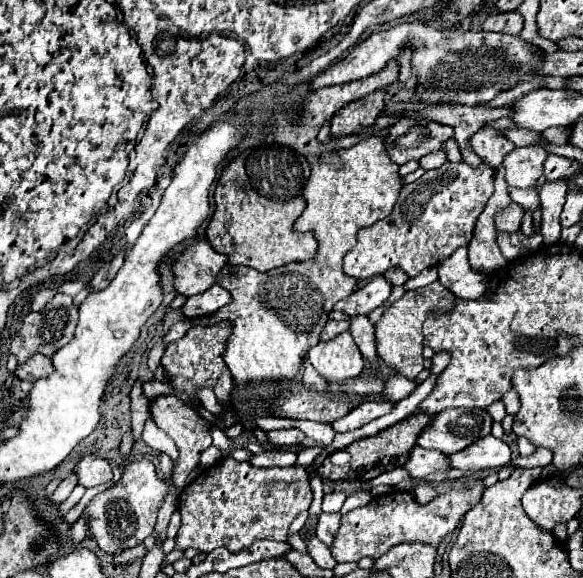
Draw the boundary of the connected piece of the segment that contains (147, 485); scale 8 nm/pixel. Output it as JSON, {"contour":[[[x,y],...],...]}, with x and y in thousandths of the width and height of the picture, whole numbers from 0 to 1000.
{"contour":[[[256,792],[228,796],[211,810],[204,834],[180,851],[166,855],[142,882],[153,896],[156,931],[166,934],[170,948],[184,958],[201,958],[218,948],[232,948],[242,941],[262,917],[269,886],[290,851],[290,830],[273,830],[266,803]]]}

